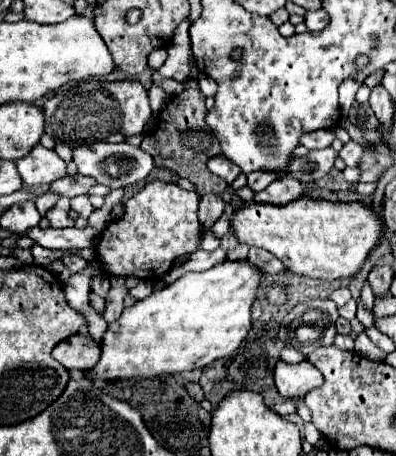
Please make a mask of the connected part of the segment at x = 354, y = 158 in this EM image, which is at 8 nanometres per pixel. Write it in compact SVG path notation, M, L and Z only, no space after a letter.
M349 140L347 144L343 144L339 156L343 158L343 162L347 166L357 166L359 164L359 158L363 156L363 146L359 142L355 142L355 140Z

